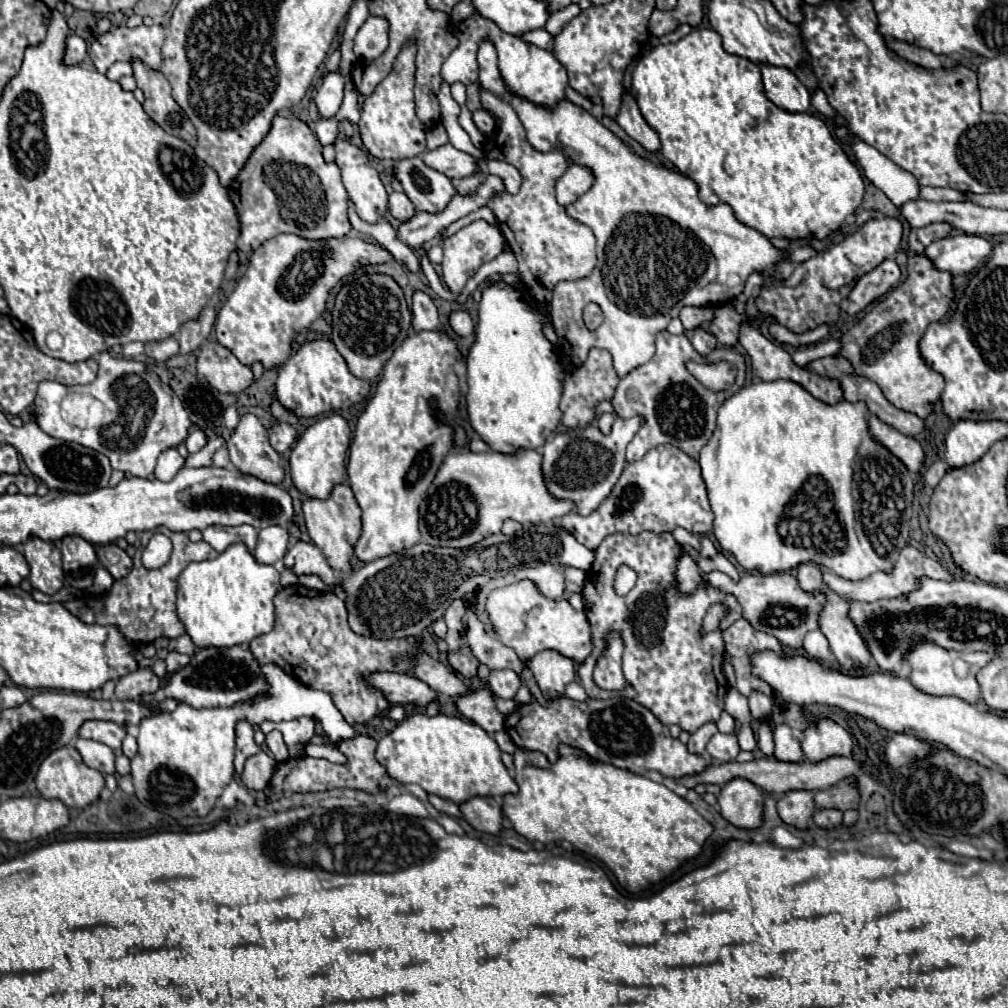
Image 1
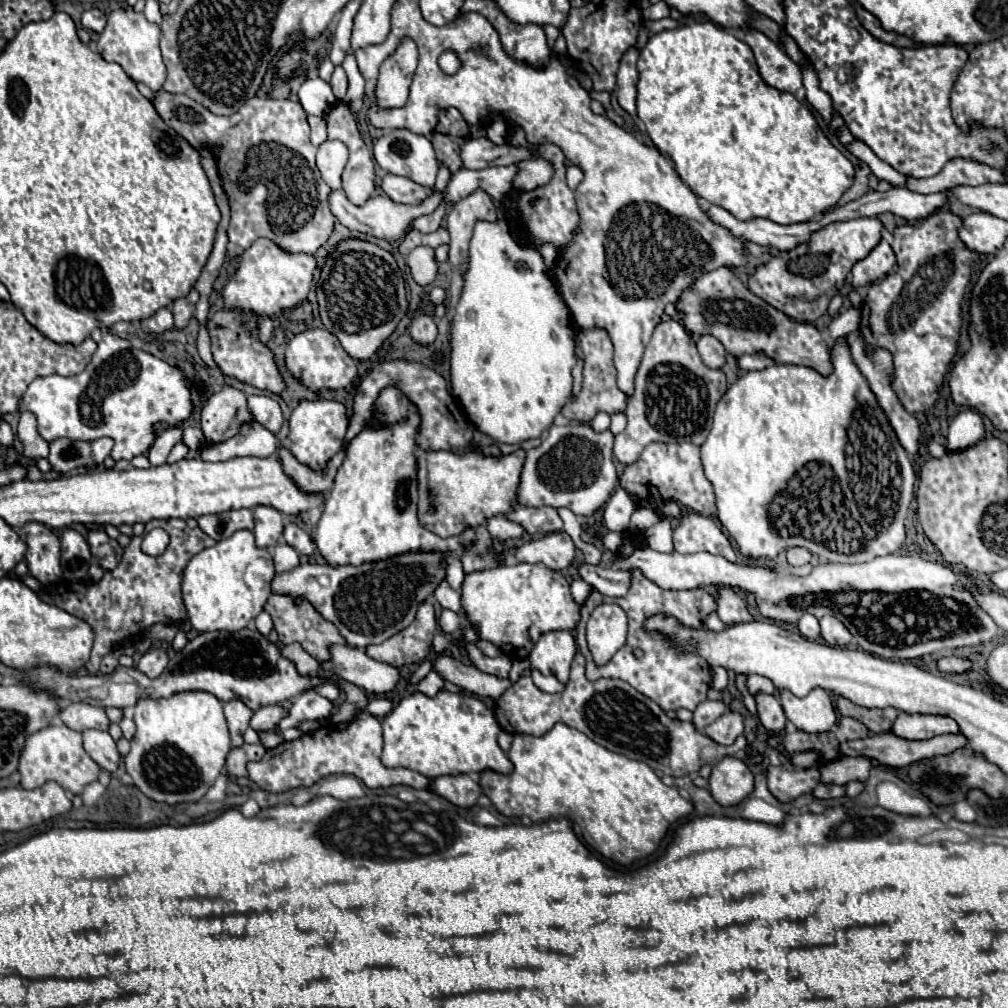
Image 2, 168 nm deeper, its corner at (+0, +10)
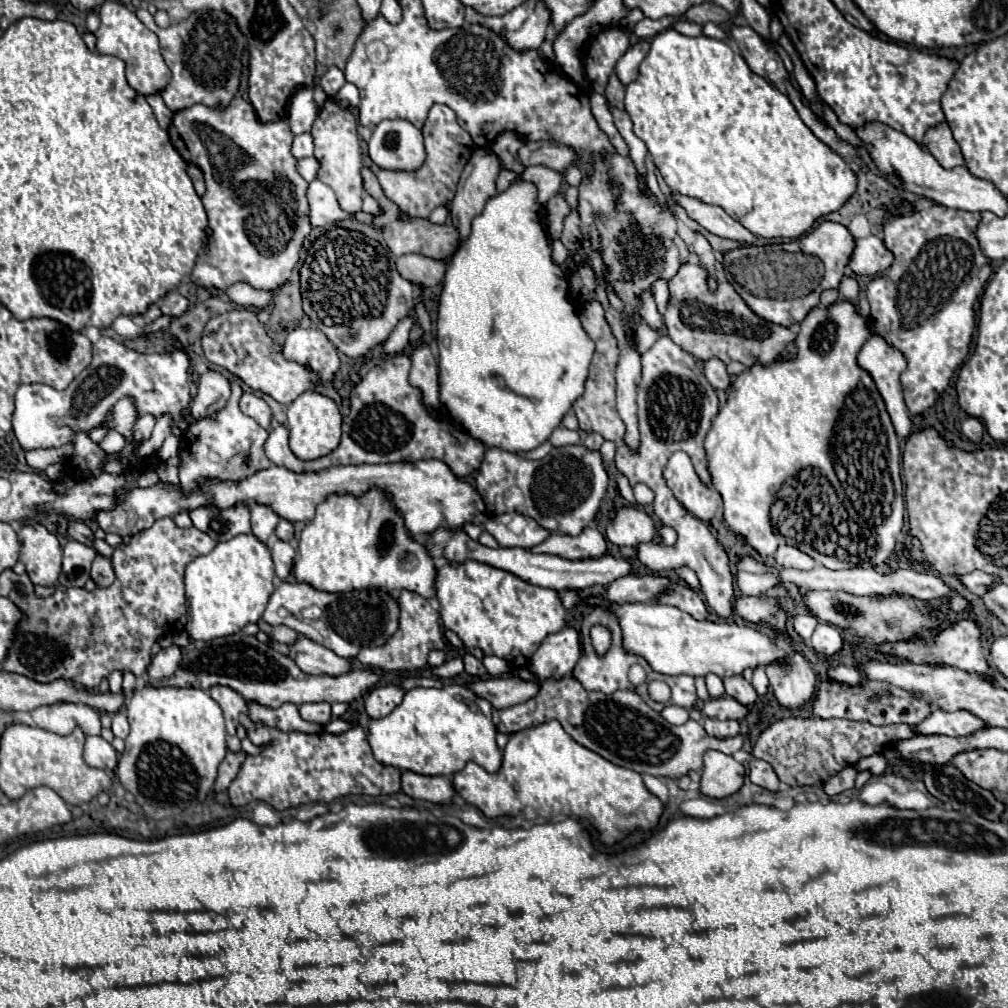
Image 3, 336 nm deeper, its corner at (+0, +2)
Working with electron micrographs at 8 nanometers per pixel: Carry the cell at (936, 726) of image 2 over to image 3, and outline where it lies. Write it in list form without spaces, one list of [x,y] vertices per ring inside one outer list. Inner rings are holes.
[[[935,710],[929,718],[925,718],[925,722],[917,724],[919,734],[947,734],[947,736],[967,736],[981,728],[985,728],[985,722],[967,710],[957,712]]]

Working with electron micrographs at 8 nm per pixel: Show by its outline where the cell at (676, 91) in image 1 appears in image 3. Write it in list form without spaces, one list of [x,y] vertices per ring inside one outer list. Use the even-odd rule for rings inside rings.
[[[673,28],[657,34],[637,80],[625,88],[625,110],[671,190],[721,206],[755,236],[799,238],[817,218],[839,210],[857,188],[855,172],[803,124],[789,96],[751,72],[743,56],[721,40],[691,38]]]

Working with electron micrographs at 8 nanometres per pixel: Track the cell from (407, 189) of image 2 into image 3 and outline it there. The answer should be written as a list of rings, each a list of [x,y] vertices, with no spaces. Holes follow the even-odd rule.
[[[443,104],[431,106],[421,132],[423,132],[423,140],[425,140],[427,158],[425,158],[423,166],[417,168],[417,172],[381,168],[377,174],[385,196],[391,202],[395,202],[403,212],[407,212],[409,216],[415,216],[415,218],[427,218],[433,212],[433,208],[451,204],[453,194],[457,190],[457,178],[461,176],[465,162],[471,158],[471,152],[475,150],[471,136],[457,124],[457,116],[453,114],[453,110]]]

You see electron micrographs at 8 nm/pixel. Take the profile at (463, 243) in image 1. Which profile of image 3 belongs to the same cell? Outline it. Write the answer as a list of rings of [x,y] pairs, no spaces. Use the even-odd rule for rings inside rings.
[[[477,148],[465,164],[457,184],[457,194],[449,208],[451,222],[453,226],[457,226],[461,240],[469,236],[473,218],[481,214],[485,202],[497,192],[495,180],[499,172],[499,158],[485,148]]]

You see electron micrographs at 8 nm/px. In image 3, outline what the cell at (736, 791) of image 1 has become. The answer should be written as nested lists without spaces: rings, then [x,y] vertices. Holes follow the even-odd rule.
[[[717,750],[705,752],[701,772],[701,792],[705,796],[725,798],[737,792],[743,786],[743,776],[743,764],[735,762],[731,756]]]

